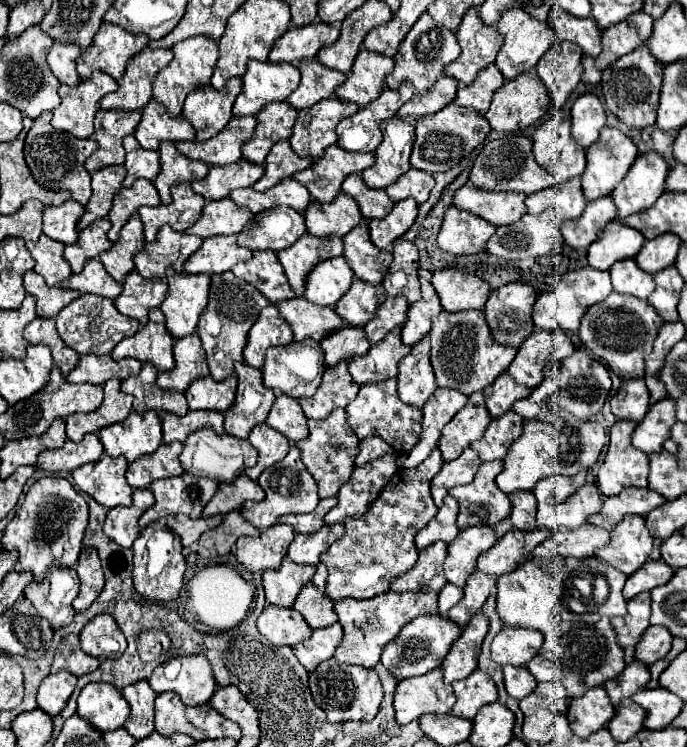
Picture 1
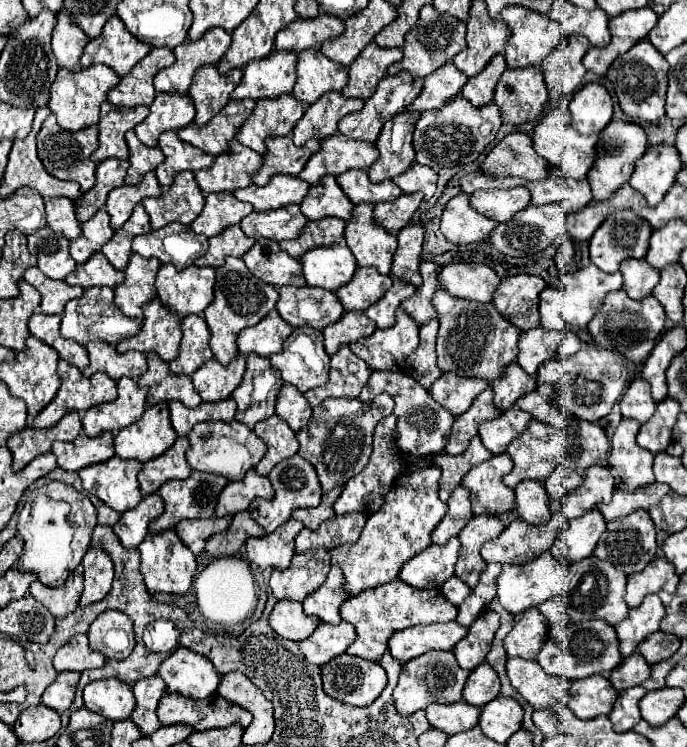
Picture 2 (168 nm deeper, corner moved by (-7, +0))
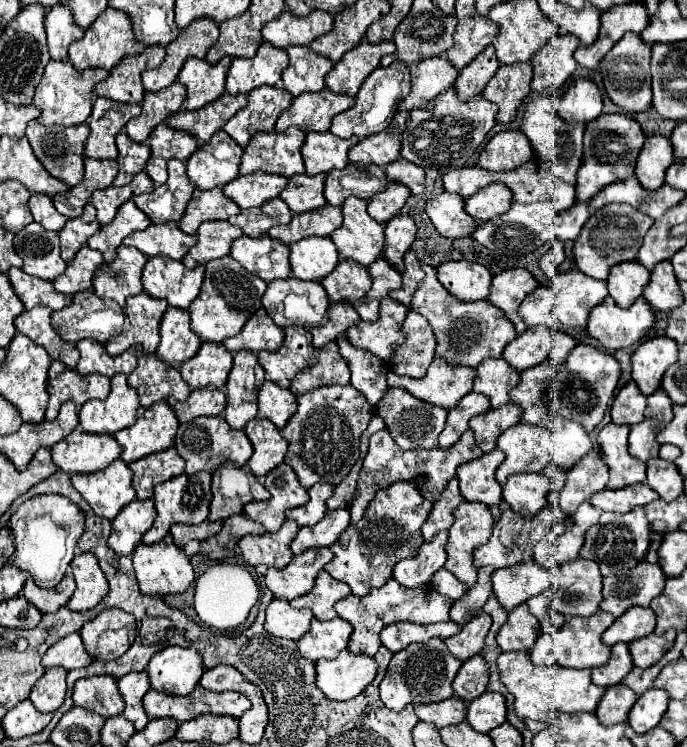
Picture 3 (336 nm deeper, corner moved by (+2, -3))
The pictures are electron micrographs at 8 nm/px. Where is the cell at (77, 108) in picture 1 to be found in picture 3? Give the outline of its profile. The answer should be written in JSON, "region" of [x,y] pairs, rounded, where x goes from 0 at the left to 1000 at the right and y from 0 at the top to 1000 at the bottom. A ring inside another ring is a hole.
{"region":[[[73,80],[64,94],[64,102],[52,118],[52,126],[49,126],[49,142],[58,147],[55,163],[64,169],[76,169],[76,166],[111,169],[111,166],[125,163],[125,158],[134,150],[134,139],[140,134],[137,115],[146,112],[148,107],[154,107],[157,99],[160,96],[154,96],[151,91],[131,91],[131,94],[114,96],[102,83]]]}

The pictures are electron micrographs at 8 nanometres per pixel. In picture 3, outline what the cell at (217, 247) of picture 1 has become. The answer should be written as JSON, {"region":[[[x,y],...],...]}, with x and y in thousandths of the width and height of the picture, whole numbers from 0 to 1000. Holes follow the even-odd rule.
{"region":[[[297,297],[288,311],[288,327],[268,343],[265,353],[271,359],[285,359],[288,353],[300,353],[311,345],[323,345],[335,337],[335,329],[341,321],[346,321],[352,316],[349,305],[341,305],[332,297]]]}

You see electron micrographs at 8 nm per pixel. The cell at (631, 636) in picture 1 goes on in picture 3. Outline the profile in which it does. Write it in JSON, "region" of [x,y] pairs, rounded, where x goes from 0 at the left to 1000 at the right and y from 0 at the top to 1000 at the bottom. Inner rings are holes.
{"region":[[[923,811],[908,819],[879,849],[876,859],[882,865],[894,865],[900,859],[920,859],[926,854],[943,851],[952,846],[952,819],[937,811]]]}

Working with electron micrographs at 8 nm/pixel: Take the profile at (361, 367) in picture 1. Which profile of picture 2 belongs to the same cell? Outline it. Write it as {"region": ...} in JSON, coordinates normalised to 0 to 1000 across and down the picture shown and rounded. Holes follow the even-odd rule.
{"region":[[[581,411],[569,440],[546,440],[540,451],[511,459],[511,470],[525,478],[540,494],[584,497],[595,473],[610,462],[610,435]]]}

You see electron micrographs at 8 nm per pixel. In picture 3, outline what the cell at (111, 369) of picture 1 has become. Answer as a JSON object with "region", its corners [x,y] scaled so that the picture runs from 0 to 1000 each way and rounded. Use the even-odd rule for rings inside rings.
{"region":[[[119,455],[111,458],[111,466],[116,469],[116,482],[111,490],[111,498],[116,503],[143,498],[154,506],[163,506],[169,501],[180,501],[186,503],[195,493],[198,493],[198,474],[192,471],[180,471],[175,477],[160,477],[154,471],[154,466],[137,455]]]}

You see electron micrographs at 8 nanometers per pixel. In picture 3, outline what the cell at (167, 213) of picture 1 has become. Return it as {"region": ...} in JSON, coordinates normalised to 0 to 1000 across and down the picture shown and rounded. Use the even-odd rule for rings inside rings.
{"region":[[[247,214],[242,246],[224,252],[215,260],[198,262],[195,273],[221,295],[221,300],[259,297],[268,289],[279,257],[282,249],[271,236],[271,220],[262,214]]]}

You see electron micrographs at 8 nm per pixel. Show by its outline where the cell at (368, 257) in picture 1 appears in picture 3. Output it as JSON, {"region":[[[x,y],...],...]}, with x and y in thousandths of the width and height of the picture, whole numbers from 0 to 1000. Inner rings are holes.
{"region":[[[518,262],[504,265],[498,276],[501,297],[480,316],[498,348],[515,348],[536,359],[559,335],[559,303],[536,289],[536,270]]]}

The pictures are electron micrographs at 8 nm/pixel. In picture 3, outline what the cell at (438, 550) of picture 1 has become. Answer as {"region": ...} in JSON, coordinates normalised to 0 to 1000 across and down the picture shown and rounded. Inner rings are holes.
{"region":[[[638,712],[629,726],[617,726],[608,742],[597,750],[582,750],[574,758],[574,776],[591,787],[608,787],[626,779],[626,774],[646,758],[649,752],[649,726],[652,712]]]}

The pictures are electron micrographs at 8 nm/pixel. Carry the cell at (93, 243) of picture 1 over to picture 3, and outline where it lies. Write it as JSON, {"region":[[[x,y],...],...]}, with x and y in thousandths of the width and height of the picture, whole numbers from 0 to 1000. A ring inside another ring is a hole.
{"region":[[[125,273],[122,286],[116,292],[99,295],[99,300],[84,311],[93,351],[102,351],[111,343],[114,332],[119,332],[125,321],[137,316],[143,308],[146,308],[146,297],[140,292],[140,281],[134,273]]]}

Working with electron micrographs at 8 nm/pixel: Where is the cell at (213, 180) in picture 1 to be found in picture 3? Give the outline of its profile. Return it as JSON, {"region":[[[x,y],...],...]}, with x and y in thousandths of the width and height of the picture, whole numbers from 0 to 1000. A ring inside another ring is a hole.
{"region":[[[326,174],[314,177],[306,193],[297,193],[271,217],[271,233],[288,254],[326,252],[346,236],[352,198],[329,182]]]}

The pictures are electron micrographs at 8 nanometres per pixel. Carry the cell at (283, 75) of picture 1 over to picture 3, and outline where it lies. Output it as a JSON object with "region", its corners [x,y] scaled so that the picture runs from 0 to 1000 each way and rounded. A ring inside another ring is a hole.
{"region":[[[384,56],[367,80],[341,78],[329,104],[329,123],[361,126],[376,115],[402,115],[416,88],[419,88],[416,67],[405,67],[402,62]]]}

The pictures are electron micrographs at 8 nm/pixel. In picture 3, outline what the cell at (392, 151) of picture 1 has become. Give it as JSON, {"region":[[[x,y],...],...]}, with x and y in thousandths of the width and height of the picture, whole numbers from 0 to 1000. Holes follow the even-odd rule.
{"region":[[[576,150],[565,171],[559,171],[550,179],[541,179],[530,187],[524,187],[509,203],[507,212],[521,228],[533,228],[539,220],[562,225],[582,209],[582,179],[591,174],[597,153],[594,150]]]}

